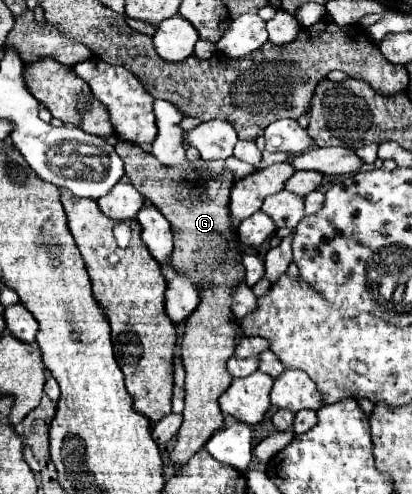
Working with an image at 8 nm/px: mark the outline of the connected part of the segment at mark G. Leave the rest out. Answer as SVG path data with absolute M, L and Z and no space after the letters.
M119 141L117 155L125 163L125 177L129 183L149 199L167 221L171 221L175 249L169 257L171 267L189 271L199 285L201 301L195 313L185 321L185 335L181 341L181 361L185 367L185 409L183 423L171 451L171 467L183 469L187 461L221 429L223 415L219 397L227 391L233 377L227 373L227 359L233 355L235 329L231 323L231 289L241 281L243 265L233 221L229 217L231 177L223 169L223 161L195 161L181 167L165 167L151 153L141 151L135 143Z

